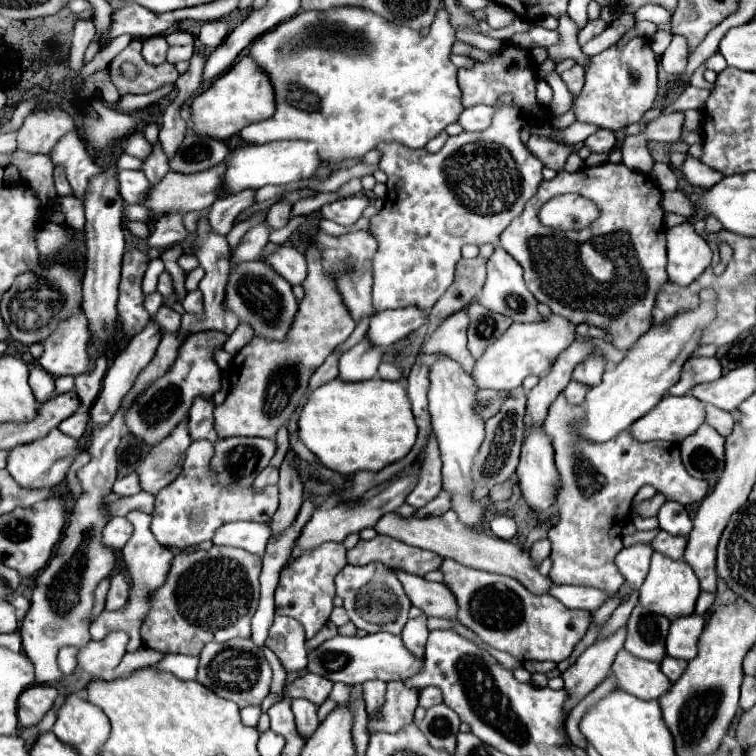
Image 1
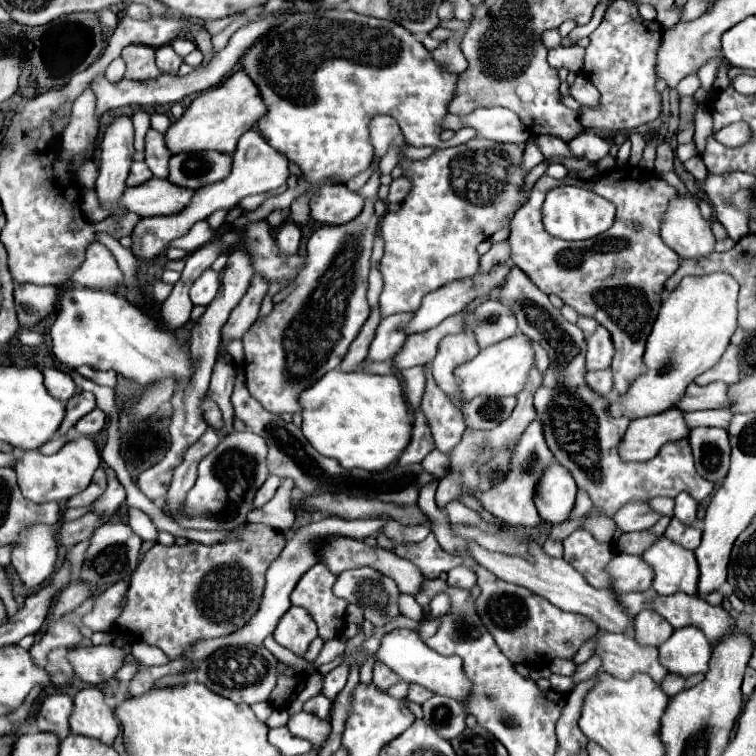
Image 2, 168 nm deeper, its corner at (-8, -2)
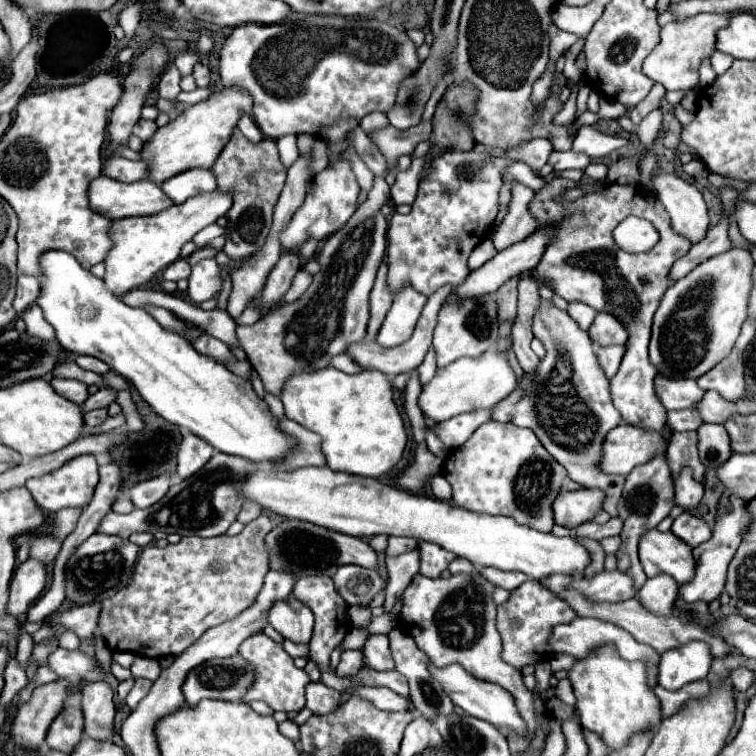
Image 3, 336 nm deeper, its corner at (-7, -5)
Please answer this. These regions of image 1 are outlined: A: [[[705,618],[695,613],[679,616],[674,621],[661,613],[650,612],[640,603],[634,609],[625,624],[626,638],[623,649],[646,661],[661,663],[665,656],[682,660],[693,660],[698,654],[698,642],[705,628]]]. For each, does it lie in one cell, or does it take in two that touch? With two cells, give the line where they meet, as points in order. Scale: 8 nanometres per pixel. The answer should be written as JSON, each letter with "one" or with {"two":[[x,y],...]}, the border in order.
{"A":{"two":[[671,621],[664,639],[665,655]]}}

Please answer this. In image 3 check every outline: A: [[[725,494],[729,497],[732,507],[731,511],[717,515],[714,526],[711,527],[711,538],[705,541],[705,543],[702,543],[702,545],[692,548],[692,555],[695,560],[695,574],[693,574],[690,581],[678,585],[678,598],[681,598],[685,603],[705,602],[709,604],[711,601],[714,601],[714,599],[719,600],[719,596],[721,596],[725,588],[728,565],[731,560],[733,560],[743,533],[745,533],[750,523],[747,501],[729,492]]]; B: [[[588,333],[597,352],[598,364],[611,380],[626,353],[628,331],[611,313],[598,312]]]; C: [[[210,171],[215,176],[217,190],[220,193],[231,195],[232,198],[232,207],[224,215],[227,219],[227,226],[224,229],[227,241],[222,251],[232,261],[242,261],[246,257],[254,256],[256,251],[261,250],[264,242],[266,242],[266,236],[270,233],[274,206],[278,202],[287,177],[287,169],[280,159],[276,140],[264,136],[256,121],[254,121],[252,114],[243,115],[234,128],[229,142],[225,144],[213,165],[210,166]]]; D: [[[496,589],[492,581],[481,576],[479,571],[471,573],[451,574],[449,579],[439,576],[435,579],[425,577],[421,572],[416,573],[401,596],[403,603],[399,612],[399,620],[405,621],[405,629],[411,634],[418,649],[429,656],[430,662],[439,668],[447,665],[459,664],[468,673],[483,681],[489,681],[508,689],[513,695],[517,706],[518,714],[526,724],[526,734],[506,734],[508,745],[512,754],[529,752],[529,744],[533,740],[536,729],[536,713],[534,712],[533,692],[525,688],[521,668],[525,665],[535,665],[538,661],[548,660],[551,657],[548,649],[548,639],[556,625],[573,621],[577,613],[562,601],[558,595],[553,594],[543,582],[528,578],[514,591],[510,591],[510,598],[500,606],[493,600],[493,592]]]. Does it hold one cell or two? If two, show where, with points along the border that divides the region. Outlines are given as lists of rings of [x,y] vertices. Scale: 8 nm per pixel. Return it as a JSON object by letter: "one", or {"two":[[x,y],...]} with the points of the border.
{"A":"one","B":{"two":[[625,343],[610,344],[595,347]]},"C":{"two":[[237,125],[252,141],[257,142],[264,136]]},"D":{"two":[[498,606],[495,615],[495,625],[501,640],[500,656],[506,663],[519,670]]}}

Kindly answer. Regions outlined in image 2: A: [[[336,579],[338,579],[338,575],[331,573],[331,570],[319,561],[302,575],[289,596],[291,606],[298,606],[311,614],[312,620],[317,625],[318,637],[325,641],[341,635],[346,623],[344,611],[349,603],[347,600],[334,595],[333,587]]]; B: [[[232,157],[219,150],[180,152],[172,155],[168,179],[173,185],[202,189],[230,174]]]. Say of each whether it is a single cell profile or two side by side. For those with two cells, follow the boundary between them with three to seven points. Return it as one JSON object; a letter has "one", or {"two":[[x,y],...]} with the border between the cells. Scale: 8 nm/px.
{"A":"one","B":"one"}

